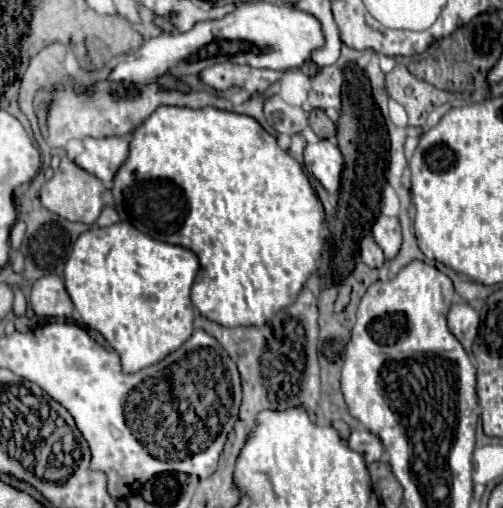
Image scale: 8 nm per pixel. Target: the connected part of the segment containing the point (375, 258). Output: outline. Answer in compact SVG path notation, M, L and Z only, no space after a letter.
M366 235L360 239L360 257L368 267L382 267L384 265L384 253L372 239L372 235Z

